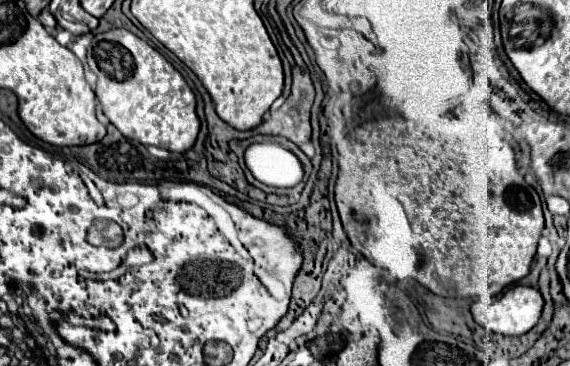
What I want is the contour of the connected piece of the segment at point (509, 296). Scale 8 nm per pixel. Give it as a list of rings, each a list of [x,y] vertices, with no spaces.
[[[515,284],[483,312],[479,324],[503,336],[521,336],[529,332],[541,318],[543,298],[537,288]]]

